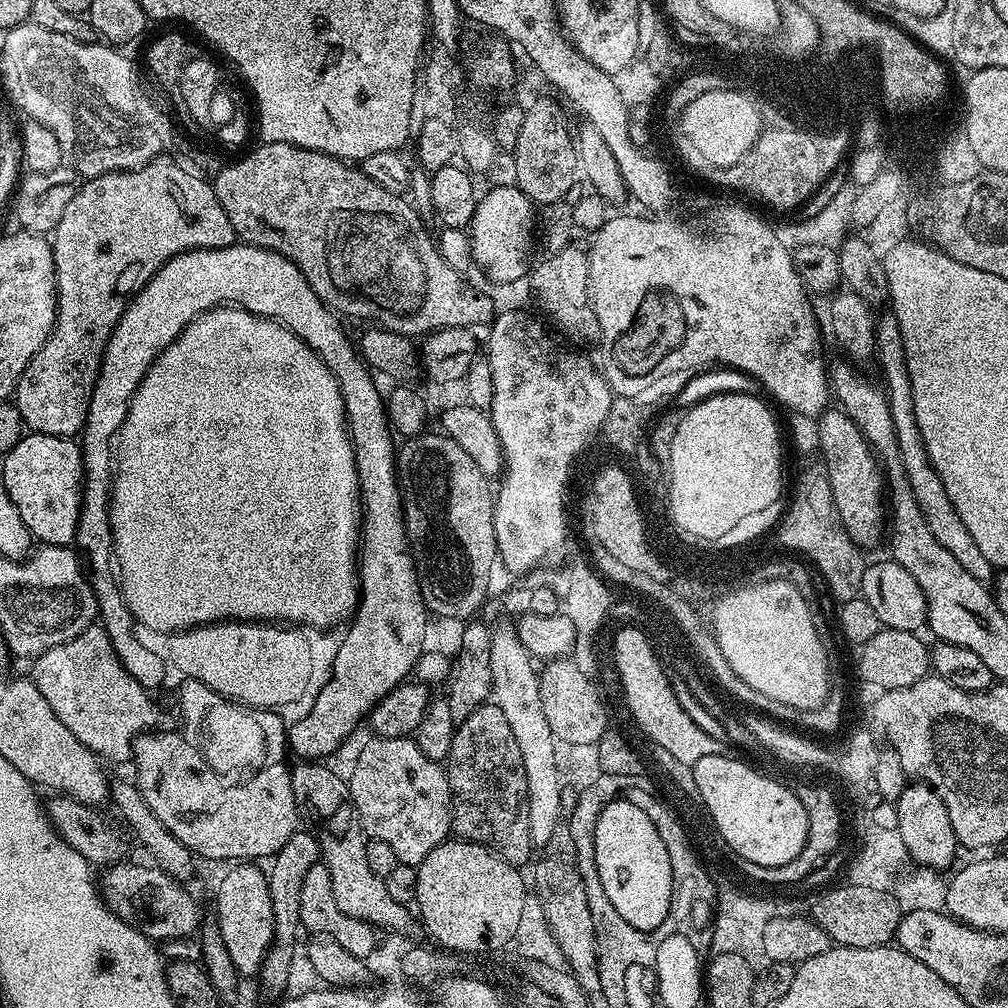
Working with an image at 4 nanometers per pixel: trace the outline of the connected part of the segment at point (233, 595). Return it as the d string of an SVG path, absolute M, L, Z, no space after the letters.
M221 306L208 312L201 312L181 328L178 338L160 352L160 356L148 367L148 373L140 380L136 392L128 402L126 418L114 441L114 471L112 474L112 495L108 502L108 517L112 527L112 551L114 564L118 569L120 589L124 601L137 625L149 628L152 632L169 634L184 632L200 625L218 624L220 621L259 621L279 622L281 625L308 625L312 628L329 630L335 624L343 625L355 613L358 607L358 549L362 544L362 497L360 494L360 475L356 469L356 455L352 445L352 435L348 433L348 419L344 413L344 399L332 373L322 362L322 358L302 338L298 338L279 320L259 316L256 312L239 306Z

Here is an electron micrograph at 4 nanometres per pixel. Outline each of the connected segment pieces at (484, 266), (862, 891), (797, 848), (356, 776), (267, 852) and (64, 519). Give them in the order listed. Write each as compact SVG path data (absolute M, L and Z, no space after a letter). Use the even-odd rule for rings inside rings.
M492 188L481 195L472 211L471 259L496 284L508 284L529 275L528 251L534 244L534 205L521 188Z
M841 883L841 888L832 888L829 892L824 892L816 900L816 905L810 911L811 919L820 924L829 941L833 945L846 948L882 948L891 945L896 939L896 931L900 925L902 915L902 905L891 891L883 892L880 886L870 884L850 884Z
M731 755L711 756L702 758L694 766L694 782L698 782L698 794L702 794L702 802L708 808L717 830L731 848L758 866L780 867L798 858L803 849L807 840L807 814L802 802L791 792L787 783L779 779L771 780L760 772L763 771L759 767Z
M402 736L398 738L372 738L369 744L365 743L362 747L361 754L358 756L357 765L354 766L353 776L347 780L352 801L358 810L360 824L364 827L365 837L377 840L378 842L387 842L391 849L394 850L394 854L399 863L415 864L417 866L424 860L426 854L430 854L430 850L434 850L437 846L443 844L445 840L449 839L450 833L452 832L452 814L449 812L447 788L445 787L447 781L447 771L437 761L426 758L426 754L422 754L422 750L418 750L415 739Z
M149 730L140 733L134 741L134 765L136 764L136 776L134 775L134 783L139 788L142 798L146 802L146 806L150 806L150 810L154 810L154 818L158 818L158 822L162 822L162 826L166 826L166 830L170 830L170 834L174 834L174 838L178 838L187 846L189 851L197 857L205 856L208 860L228 860L227 862L256 862L265 856L271 858L275 856L278 850L282 850L288 839L298 831L298 813L296 803L294 802L294 790L292 789L292 773L283 763L274 766L266 766L265 768L253 771L245 784L240 784L237 788L223 788L220 784L211 784L208 781L210 777L210 769L204 758L203 753L189 740L189 737L176 732L160 732L161 730Z
M32 432L24 435L3 460L2 483L6 486L6 494L10 494L10 502L18 506L18 514L22 514L22 522L26 522L32 537L44 546L71 545L76 538L79 495L84 486L81 445L72 438Z

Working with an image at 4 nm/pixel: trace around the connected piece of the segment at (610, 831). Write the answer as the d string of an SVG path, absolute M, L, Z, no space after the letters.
M614 799L601 810L596 824L596 869L603 899L608 899L605 901L615 912L622 914L622 918L630 922L630 926L643 932L662 926L662 922L668 918L668 907L672 901L670 854L666 854L666 846L662 846L662 838L658 838L654 822L650 822L641 805L630 806Z

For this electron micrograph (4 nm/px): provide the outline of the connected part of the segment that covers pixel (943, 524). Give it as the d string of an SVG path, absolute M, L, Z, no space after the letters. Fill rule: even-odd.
M886 310L883 315L880 314L876 321L876 360L882 364L882 372L886 387L886 394L891 406L891 418L896 428L896 437L898 438L899 456L902 458L903 469L906 470L907 481L910 482L911 492L918 502L919 509L922 510L923 517L926 518L927 525L930 526L930 532L934 535L943 547L953 554L954 558L978 582L986 586L995 581L996 569L982 554L978 544L971 537L966 524L961 521L958 512L954 510L953 503L950 502L949 495L946 494L946 488L938 478L937 471L934 470L930 462L929 452L926 450L922 440L921 430L918 429L917 418L914 415L913 390L910 386L909 370L905 360L905 346L902 338L901 324L897 320L894 312Z

